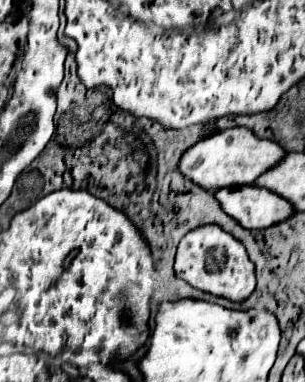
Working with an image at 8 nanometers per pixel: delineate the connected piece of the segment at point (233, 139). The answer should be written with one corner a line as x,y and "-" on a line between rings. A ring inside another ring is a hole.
232,127
218,131
194,147
190,147
180,161
180,171
194,183
198,183
204,189
215,190
223,187
236,187
236,185
252,185
258,175
270,171
278,159
282,159
286,151
270,139
260,139
256,137
250,129
246,127

